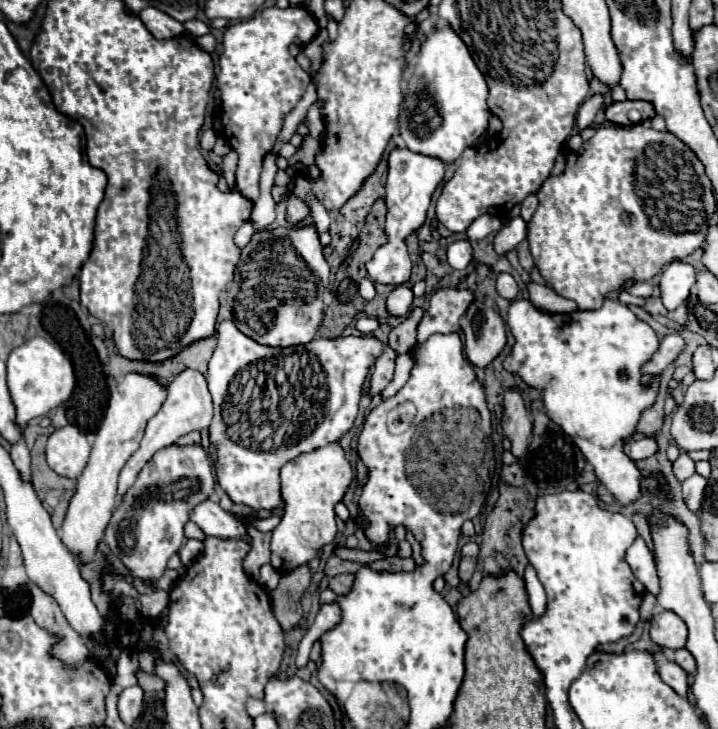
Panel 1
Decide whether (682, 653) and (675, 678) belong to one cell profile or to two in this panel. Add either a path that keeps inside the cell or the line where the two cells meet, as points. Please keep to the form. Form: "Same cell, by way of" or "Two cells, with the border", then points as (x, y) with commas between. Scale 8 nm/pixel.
Two cells, with the border (671, 657), (673, 661), (676, 662), (676, 664), (679, 664), (688, 673)

